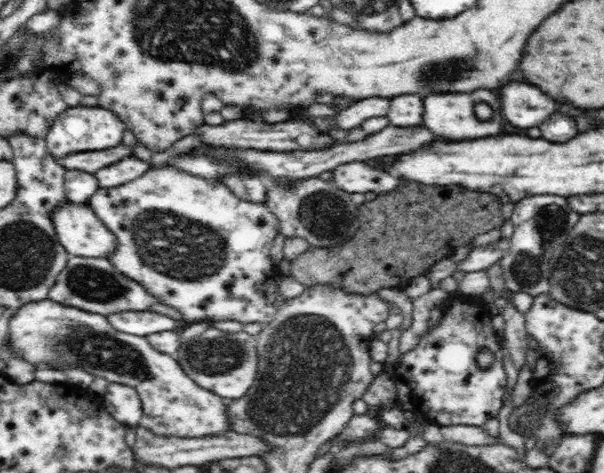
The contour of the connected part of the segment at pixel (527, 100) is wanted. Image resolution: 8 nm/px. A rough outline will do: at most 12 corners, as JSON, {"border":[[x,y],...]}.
{"border":[[527,82],[499,94],[503,116],[519,128],[539,126],[555,100]]}

